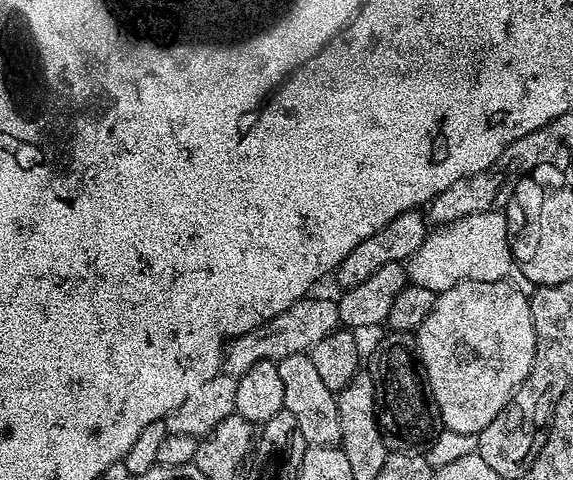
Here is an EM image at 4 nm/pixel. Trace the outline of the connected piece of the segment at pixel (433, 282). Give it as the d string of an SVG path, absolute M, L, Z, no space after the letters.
M493 211L473 213L449 225L439 225L427 232L424 243L405 262L409 284L424 287L436 295L465 281L508 281L520 290L529 290L530 280L514 262L510 238L505 219Z

